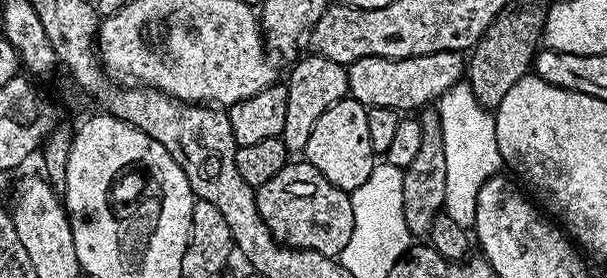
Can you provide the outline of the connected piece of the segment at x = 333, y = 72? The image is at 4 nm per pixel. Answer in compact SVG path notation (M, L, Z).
M319 55L301 56L292 66L292 74L286 78L288 86L288 102L286 103L286 127L282 127L280 137L286 143L289 154L303 154L306 143L310 143L310 131L314 131L314 123L334 107L334 103L348 97L348 71L345 66L334 63L334 59L326 59Z

